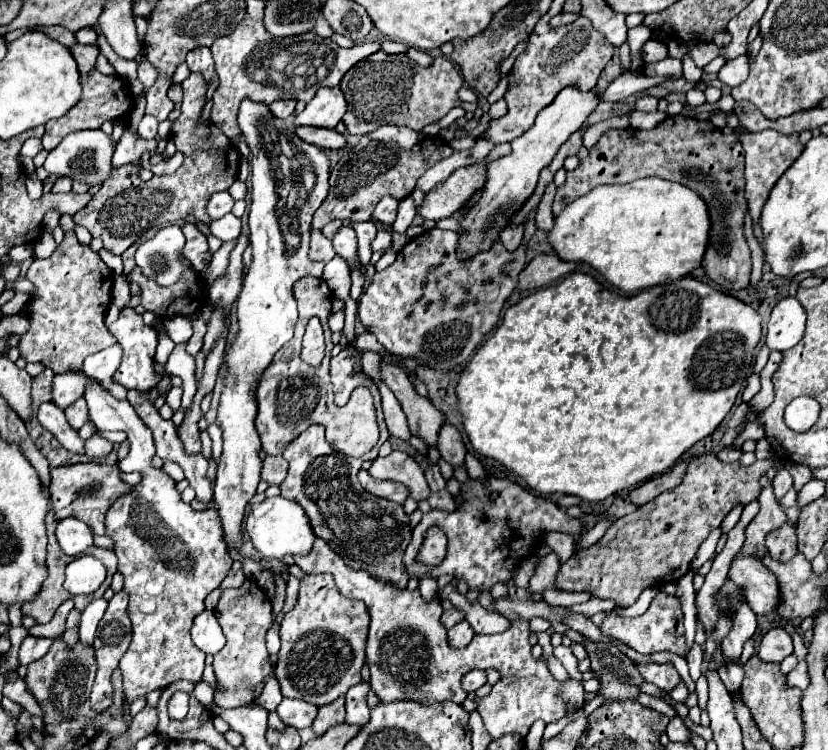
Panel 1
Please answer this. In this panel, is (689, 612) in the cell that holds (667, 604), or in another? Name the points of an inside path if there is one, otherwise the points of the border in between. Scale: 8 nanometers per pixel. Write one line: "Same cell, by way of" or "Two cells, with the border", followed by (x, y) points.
Two cells, with the border (675, 595), (678, 598), (678, 601), (680, 601), (683, 613), (683, 626), (685, 629), (685, 636), (687, 639), (687, 647), (685, 654)

